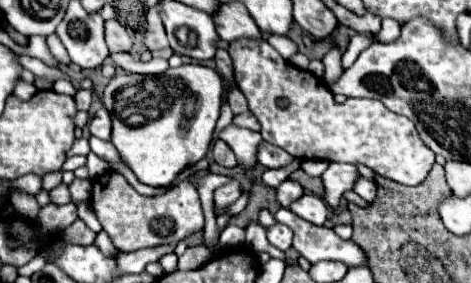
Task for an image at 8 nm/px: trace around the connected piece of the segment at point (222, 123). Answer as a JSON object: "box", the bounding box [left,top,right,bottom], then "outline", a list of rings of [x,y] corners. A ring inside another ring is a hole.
{"box":[213,98,234,140],"outline":[[[223,98],[222,105],[221,105],[221,111],[219,119],[217,120],[216,127],[213,133],[213,140],[218,139],[218,134],[221,130],[223,130],[225,127],[231,124],[232,120],[234,118],[234,115],[227,103],[226,98]]]}

